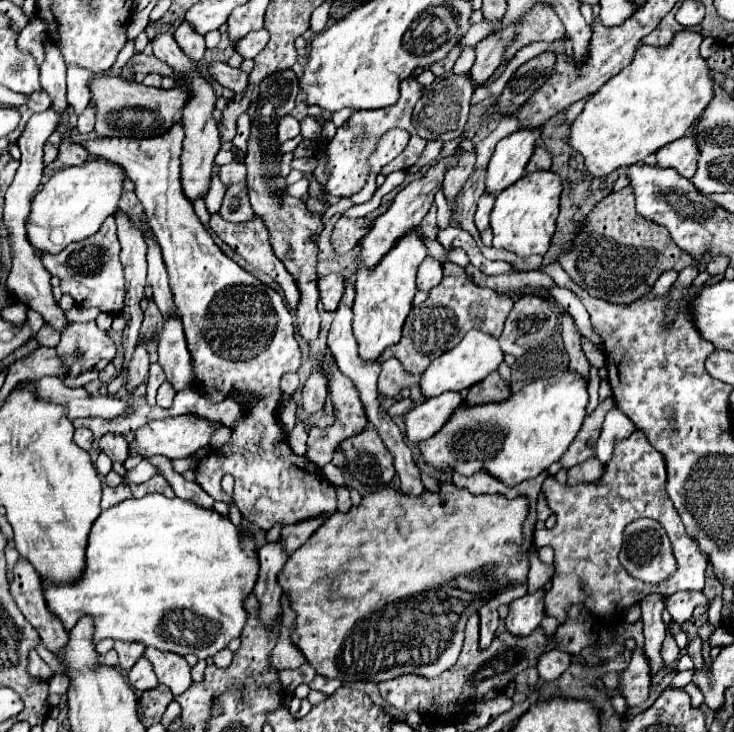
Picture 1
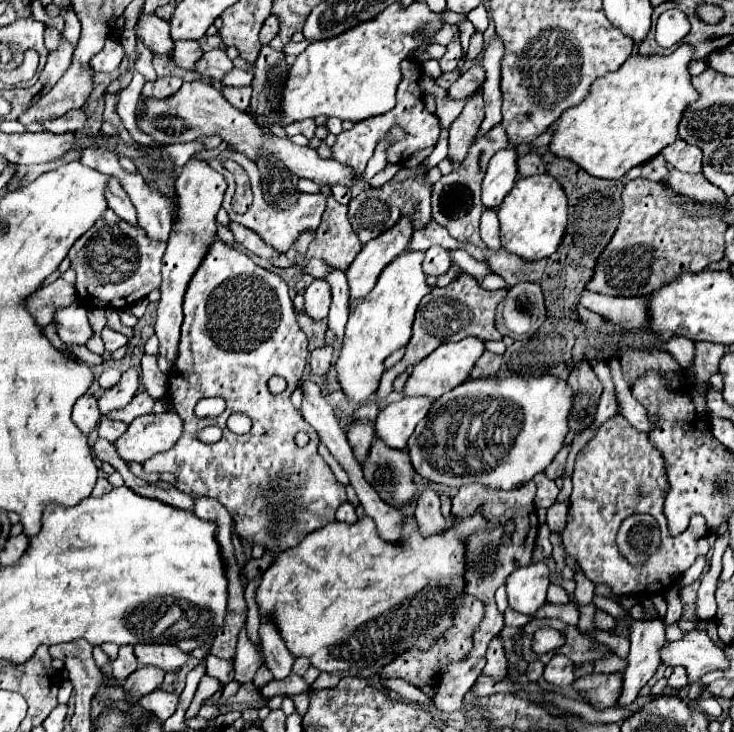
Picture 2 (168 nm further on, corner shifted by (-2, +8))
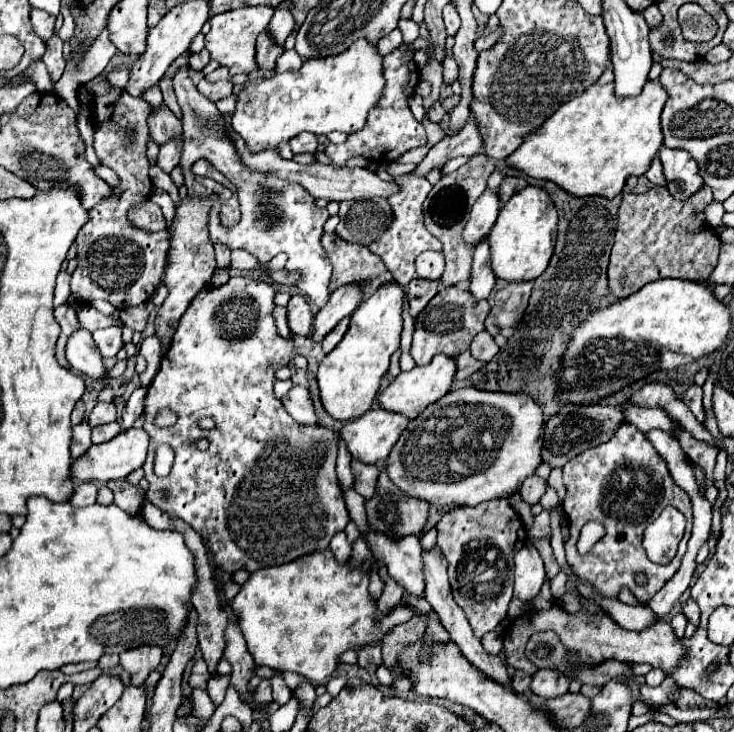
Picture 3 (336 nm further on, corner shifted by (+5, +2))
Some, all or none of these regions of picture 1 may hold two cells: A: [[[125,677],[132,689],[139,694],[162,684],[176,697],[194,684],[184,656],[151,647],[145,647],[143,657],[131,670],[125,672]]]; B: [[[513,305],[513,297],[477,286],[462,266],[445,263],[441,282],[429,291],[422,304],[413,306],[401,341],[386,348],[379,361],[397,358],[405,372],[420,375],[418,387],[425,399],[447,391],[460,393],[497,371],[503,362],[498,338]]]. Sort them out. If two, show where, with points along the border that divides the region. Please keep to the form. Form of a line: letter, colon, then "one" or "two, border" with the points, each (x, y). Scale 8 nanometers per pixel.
A: two, border (143, 657), (152, 665), (152, 670), (159, 683)
B: two, border (497, 339), (484, 331), (470, 330), (453, 347), (435, 357), (420, 375)

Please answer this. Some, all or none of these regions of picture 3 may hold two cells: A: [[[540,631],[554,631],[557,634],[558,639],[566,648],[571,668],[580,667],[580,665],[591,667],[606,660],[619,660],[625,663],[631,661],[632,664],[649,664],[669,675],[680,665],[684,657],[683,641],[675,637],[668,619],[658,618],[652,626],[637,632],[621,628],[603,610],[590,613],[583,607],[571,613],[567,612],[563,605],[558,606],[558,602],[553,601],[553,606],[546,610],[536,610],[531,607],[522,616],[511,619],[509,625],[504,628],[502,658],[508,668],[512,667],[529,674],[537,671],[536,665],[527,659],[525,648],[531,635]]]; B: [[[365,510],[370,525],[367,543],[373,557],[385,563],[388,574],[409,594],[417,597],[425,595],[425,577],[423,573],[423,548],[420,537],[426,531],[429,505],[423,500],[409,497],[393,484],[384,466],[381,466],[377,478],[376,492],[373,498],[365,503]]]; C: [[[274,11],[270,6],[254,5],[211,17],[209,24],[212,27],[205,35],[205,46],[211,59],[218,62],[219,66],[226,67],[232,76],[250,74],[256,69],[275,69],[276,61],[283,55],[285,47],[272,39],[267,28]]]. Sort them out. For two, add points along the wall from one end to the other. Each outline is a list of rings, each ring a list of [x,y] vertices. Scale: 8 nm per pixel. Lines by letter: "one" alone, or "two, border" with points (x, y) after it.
A: one
B: two, border (370, 529), (397, 539), (409, 534), (415, 534), (419, 538)
C: two, border (266, 26), (257, 35), (256, 39), (255, 61), (258, 68)

